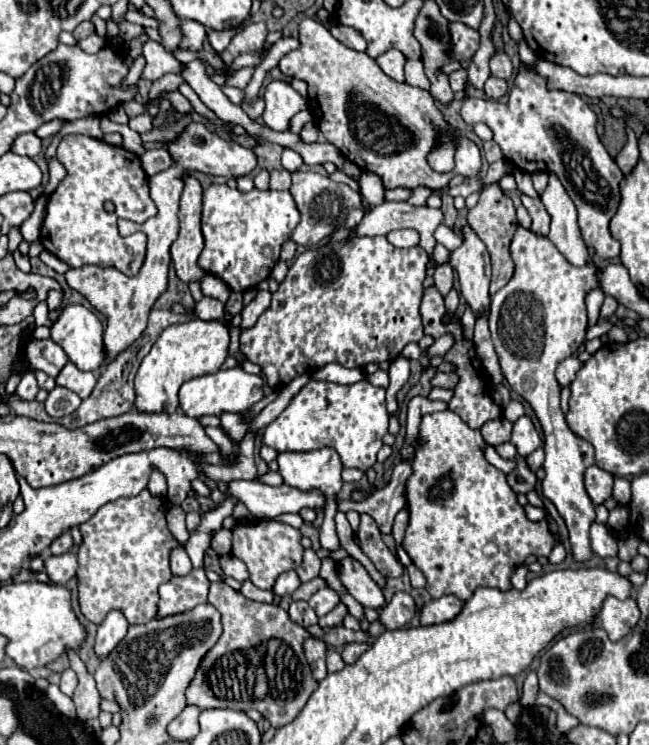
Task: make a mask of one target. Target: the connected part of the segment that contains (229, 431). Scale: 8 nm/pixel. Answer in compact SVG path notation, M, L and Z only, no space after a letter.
M224 411L220 415L220 429L228 435L230 441L240 445L244 435L252 429L252 419L248 419L246 413L228 413L228 411Z

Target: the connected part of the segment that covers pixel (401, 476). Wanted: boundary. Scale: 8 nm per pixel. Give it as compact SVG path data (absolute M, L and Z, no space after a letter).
M412 461L408 463L398 463L390 483L372 493L364 503L352 503L352 501L338 501L338 511L358 511L358 513L368 513L376 519L376 523L392 523L394 515L406 505L406 479L412 473Z

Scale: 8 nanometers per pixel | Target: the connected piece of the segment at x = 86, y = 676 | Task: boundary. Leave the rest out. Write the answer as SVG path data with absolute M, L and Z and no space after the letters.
M68 651L68 657L70 657L70 665L78 677L78 687L72 697L76 711L78 711L78 719L82 719L82 721L96 719L100 713L100 695L96 689L96 681L74 651Z

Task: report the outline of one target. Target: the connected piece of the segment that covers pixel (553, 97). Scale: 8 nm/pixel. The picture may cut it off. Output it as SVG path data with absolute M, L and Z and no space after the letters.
M522 65L508 103L466 97L460 115L468 125L486 123L492 129L504 159L514 167L526 173L556 171L578 209L578 225L586 247L596 251L602 259L616 259L620 255L620 243L610 235L608 223L620 205L620 181L624 179L624 173L600 143L596 133L596 113L580 95L548 91L544 79Z

